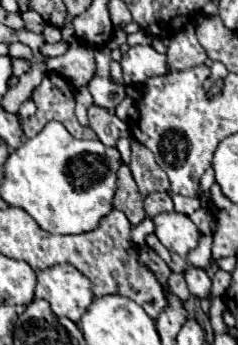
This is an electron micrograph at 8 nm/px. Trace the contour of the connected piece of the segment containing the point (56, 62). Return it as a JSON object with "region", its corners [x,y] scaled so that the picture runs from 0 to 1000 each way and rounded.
{"region":[[[315,116],[265,162],[197,168],[189,191],[206,209],[231,209],[231,214],[298,232],[324,255],[366,249],[366,238],[399,214],[391,145],[332,116]]]}

